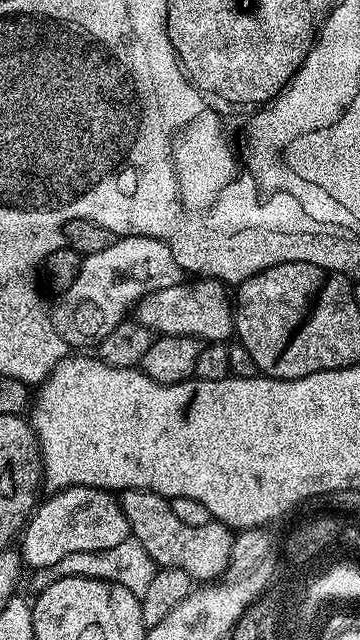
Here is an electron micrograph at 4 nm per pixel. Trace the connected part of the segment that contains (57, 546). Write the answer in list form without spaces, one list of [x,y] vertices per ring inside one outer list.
[[[76,484],[73,488],[55,491],[35,507],[34,515],[26,521],[25,528],[20,533],[20,555],[22,563],[27,569],[37,570],[50,568],[68,554],[80,551],[104,551],[117,546],[131,537],[128,520],[124,518],[121,503],[109,491],[100,488],[89,488],[83,484]]]

